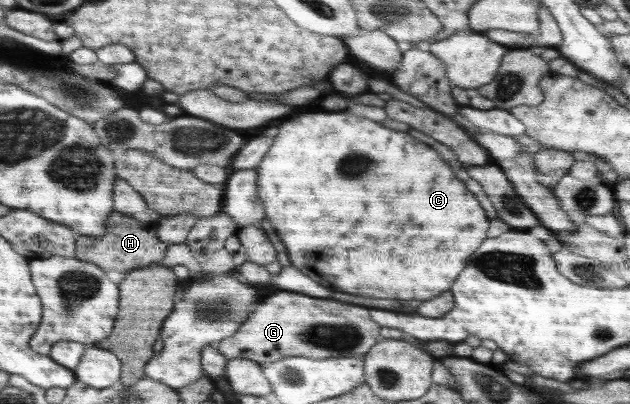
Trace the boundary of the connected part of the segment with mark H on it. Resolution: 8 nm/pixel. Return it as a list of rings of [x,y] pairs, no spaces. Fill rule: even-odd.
[[[113,211],[106,222],[106,232],[101,237],[79,235],[75,241],[75,258],[96,264],[104,271],[130,270],[158,263],[164,256],[169,244],[158,239],[156,223],[147,224],[119,211]]]

